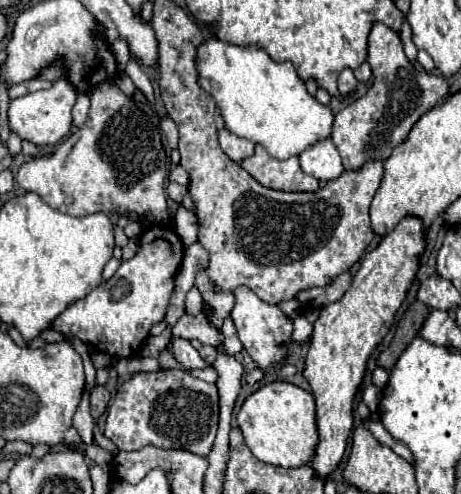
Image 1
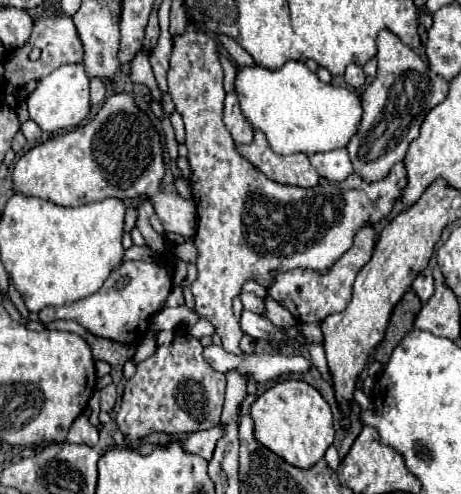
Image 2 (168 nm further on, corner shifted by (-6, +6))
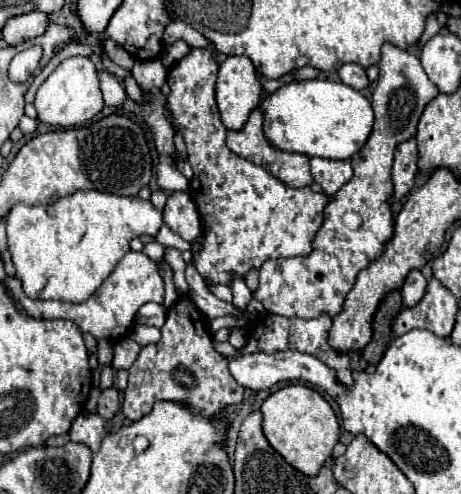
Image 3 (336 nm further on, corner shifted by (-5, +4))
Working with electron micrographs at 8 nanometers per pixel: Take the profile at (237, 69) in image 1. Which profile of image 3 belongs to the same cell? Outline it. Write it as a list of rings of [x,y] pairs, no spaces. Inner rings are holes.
[[[332,80],[288,82],[274,94],[262,98],[264,134],[272,146],[286,152],[300,152],[308,158],[320,156],[330,160],[350,160],[364,148],[372,124],[372,104],[358,90]]]

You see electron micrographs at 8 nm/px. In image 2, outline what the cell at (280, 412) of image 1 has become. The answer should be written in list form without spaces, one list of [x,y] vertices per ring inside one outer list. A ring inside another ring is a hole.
[[[283,380],[263,392],[251,406],[255,440],[297,468],[311,468],[333,444],[333,414],[323,396],[303,380]]]

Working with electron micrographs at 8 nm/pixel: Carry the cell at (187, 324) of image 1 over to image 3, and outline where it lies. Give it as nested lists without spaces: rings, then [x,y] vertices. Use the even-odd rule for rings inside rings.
[[[146,302],[140,306],[140,310],[136,314],[136,322],[160,328],[166,322],[166,308],[156,302]]]

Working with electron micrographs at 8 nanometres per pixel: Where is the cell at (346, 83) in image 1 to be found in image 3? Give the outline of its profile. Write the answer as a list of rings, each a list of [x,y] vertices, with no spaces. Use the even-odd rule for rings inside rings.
[[[342,64],[340,70],[338,70],[338,76],[340,76],[340,80],[344,84],[348,84],[348,86],[352,86],[356,90],[362,90],[362,88],[366,88],[370,84],[370,80],[366,76],[366,70],[362,66],[358,66],[358,64]]]

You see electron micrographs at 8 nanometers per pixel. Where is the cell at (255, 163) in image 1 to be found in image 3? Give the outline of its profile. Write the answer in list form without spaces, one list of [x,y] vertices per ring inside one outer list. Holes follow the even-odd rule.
[[[254,108],[254,110],[250,112],[246,124],[244,124],[240,130],[228,130],[228,134],[226,134],[226,144],[228,144],[228,148],[230,148],[234,154],[238,154],[238,156],[242,156],[242,158],[246,158],[246,160],[250,160],[250,162],[266,168],[266,170],[272,172],[278,180],[282,180],[284,184],[288,184],[288,186],[292,186],[292,188],[310,186],[310,184],[314,182],[314,180],[312,180],[312,174],[310,174],[310,158],[304,156],[304,154],[282,152],[282,150],[274,148],[274,146],[266,140],[266,136],[264,136],[262,122],[264,122],[262,110],[260,110],[260,108]]]

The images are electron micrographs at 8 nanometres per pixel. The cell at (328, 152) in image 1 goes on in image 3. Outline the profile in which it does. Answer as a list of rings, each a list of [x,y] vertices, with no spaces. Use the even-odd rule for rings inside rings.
[[[310,158],[310,166],[312,166],[314,182],[318,182],[328,196],[336,194],[352,178],[350,160]]]

